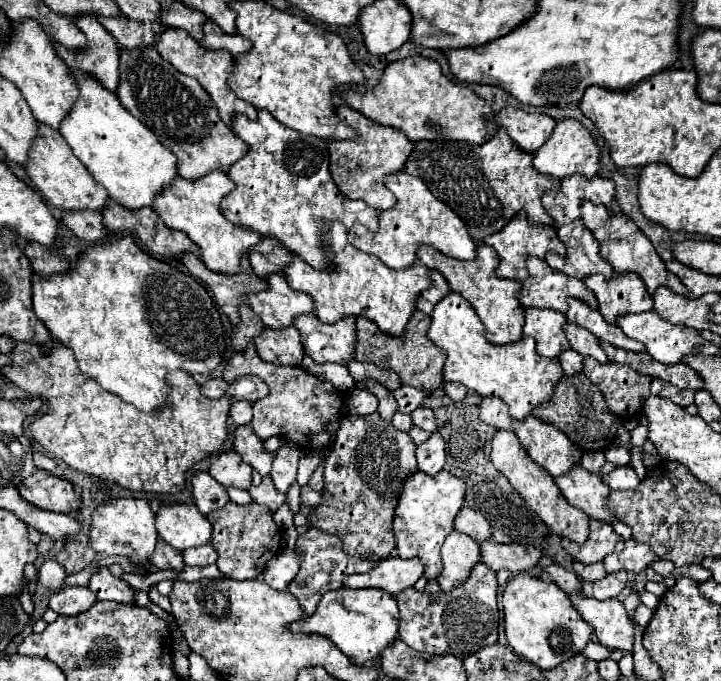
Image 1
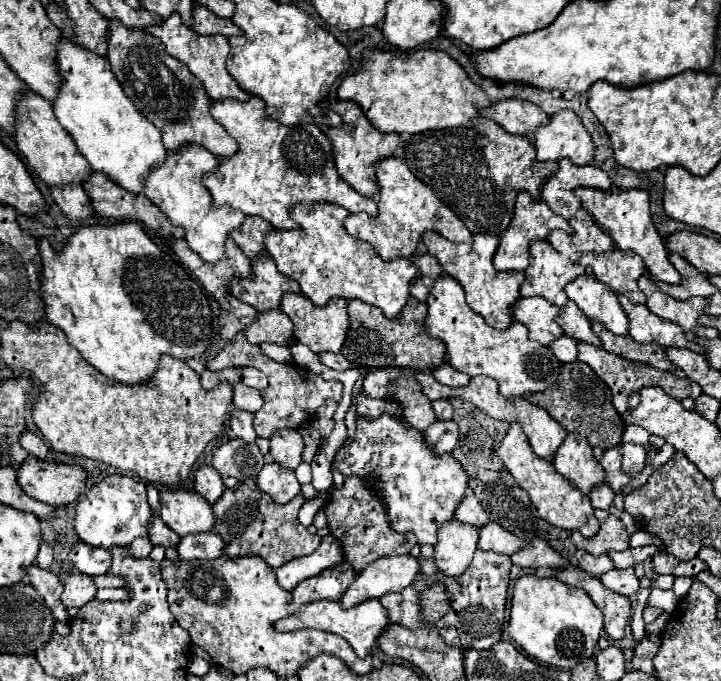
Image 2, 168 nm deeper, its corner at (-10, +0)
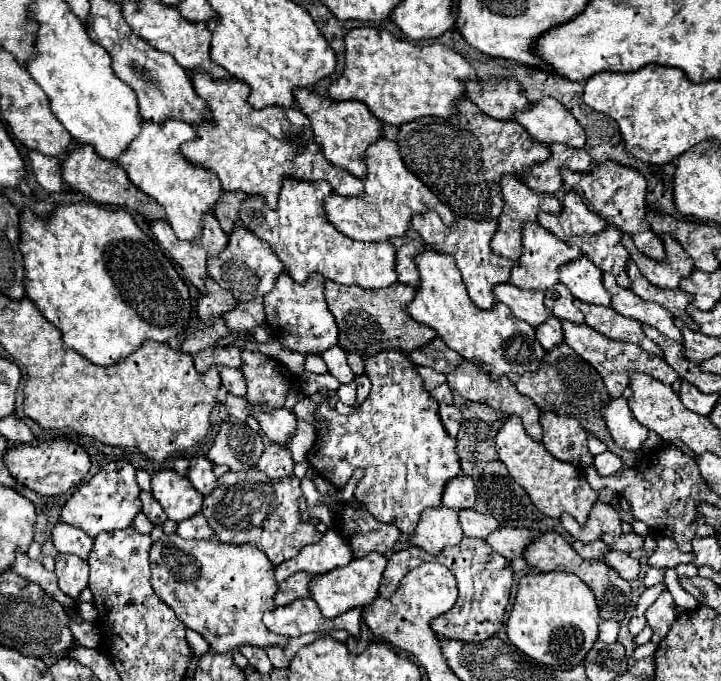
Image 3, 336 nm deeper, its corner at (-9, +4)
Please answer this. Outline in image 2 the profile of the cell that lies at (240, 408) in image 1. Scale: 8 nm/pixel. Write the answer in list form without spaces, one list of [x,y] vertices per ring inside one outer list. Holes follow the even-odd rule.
[[[234,384],[232,402],[234,402],[236,408],[248,410],[248,412],[256,412],[256,410],[260,410],[262,404],[264,404],[260,392],[254,390],[254,388],[248,388],[248,386],[244,386],[244,384]]]

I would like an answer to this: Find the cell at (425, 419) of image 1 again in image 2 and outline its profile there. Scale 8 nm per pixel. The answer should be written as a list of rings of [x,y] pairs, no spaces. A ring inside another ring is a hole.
[[[436,400],[436,402],[432,402],[432,408],[434,408],[434,412],[436,412],[436,418],[440,418],[440,420],[450,420],[452,418],[452,404],[448,402],[448,400]]]

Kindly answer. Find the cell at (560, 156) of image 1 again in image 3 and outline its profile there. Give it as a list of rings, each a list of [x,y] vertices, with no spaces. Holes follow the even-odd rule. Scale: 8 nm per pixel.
[[[555,98],[535,102],[529,110],[517,112],[515,120],[541,144],[567,144],[571,148],[585,146],[585,132],[579,122]]]

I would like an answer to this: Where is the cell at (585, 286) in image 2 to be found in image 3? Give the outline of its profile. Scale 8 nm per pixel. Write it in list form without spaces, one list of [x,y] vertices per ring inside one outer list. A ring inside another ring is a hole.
[[[585,256],[565,264],[559,272],[559,282],[581,302],[611,306],[611,294],[603,288],[603,272]]]

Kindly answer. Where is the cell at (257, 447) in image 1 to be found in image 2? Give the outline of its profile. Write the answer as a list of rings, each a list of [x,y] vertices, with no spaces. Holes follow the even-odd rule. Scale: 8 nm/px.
[[[238,408],[232,410],[232,414],[230,414],[230,428],[242,440],[254,442],[254,438],[256,438],[256,432],[252,428],[252,414],[248,414],[246,410],[238,410]]]

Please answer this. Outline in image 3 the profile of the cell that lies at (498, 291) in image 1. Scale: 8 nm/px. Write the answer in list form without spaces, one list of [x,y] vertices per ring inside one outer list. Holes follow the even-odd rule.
[[[425,212],[425,214],[413,216],[411,224],[431,250],[437,250],[441,254],[449,254],[449,256],[455,258],[455,264],[461,270],[463,282],[467,286],[469,298],[473,300],[475,306],[479,306],[483,310],[489,310],[495,304],[493,288],[497,284],[507,284],[509,276],[511,276],[511,268],[513,268],[511,260],[493,254],[491,248],[489,248],[489,242],[493,238],[493,234],[497,232],[497,222],[495,220],[475,222],[475,220],[469,220],[469,218],[459,218],[453,226],[443,226],[437,212]]]

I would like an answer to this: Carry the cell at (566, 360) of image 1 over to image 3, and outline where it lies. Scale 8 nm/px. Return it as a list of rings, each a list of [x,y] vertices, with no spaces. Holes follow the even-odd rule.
[[[549,318],[545,324],[541,324],[537,328],[537,340],[541,342],[541,346],[545,350],[549,348],[555,348],[563,342],[563,328],[561,328],[561,322],[557,318]]]

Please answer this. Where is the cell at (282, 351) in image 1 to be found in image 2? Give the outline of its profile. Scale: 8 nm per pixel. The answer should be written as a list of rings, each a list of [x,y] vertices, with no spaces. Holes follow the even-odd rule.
[[[280,310],[258,312],[256,322],[252,322],[244,334],[250,344],[276,342],[280,346],[288,346],[292,342],[292,320]]]

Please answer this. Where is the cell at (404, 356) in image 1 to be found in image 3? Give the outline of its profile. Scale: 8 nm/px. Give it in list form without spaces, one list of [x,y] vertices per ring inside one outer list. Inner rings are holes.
[[[327,280],[325,288],[329,310],[333,312],[339,326],[339,348],[343,348],[345,352],[373,356],[381,350],[399,350],[403,354],[411,354],[437,336],[435,330],[415,322],[407,312],[407,304],[415,298],[413,286],[397,284],[395,288],[389,286],[373,292],[359,286],[339,286]]]

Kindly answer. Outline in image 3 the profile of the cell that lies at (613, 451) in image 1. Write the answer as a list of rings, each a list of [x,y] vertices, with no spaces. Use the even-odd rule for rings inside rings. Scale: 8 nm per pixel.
[[[603,452],[603,454],[595,456],[595,468],[597,468],[599,476],[611,476],[611,474],[617,474],[617,472],[625,470],[625,464],[617,454]]]

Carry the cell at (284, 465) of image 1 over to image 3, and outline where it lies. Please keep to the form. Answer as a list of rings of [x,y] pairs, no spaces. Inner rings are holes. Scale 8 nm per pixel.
[[[253,408],[253,416],[261,424],[263,434],[273,442],[283,448],[289,446],[291,436],[297,432],[297,418],[293,412],[285,408],[277,410],[263,410],[263,408]]]

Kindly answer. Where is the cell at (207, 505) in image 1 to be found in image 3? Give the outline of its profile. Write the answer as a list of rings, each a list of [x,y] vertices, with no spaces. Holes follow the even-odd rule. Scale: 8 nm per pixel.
[[[205,456],[193,458],[191,466],[189,466],[189,480],[191,480],[191,484],[203,496],[207,496],[209,492],[213,492],[215,486],[217,486],[217,476],[213,474],[213,462],[207,460]]]

